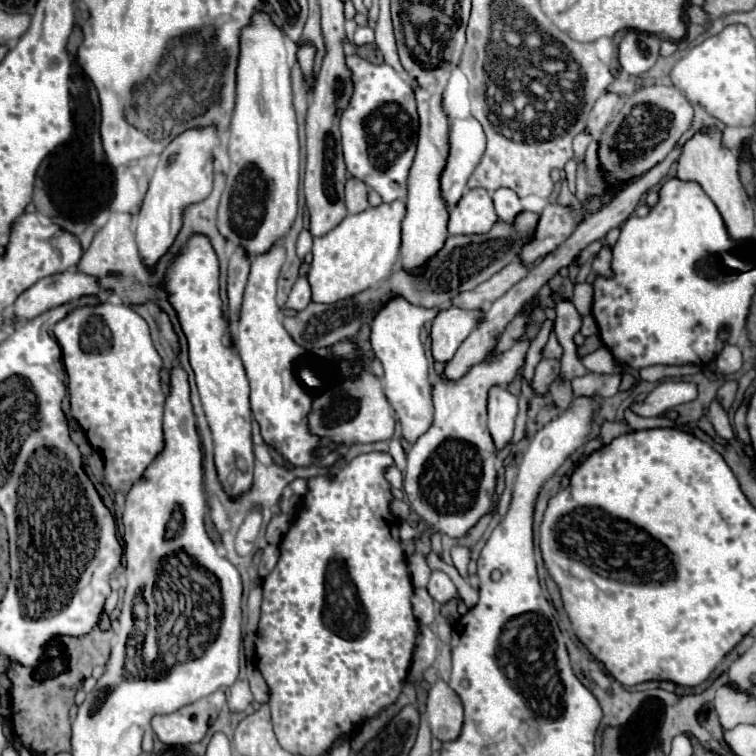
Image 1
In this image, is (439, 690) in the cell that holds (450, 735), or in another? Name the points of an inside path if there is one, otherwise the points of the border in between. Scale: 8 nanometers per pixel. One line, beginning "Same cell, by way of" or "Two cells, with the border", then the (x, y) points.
Same cell, by way of (449, 714)

